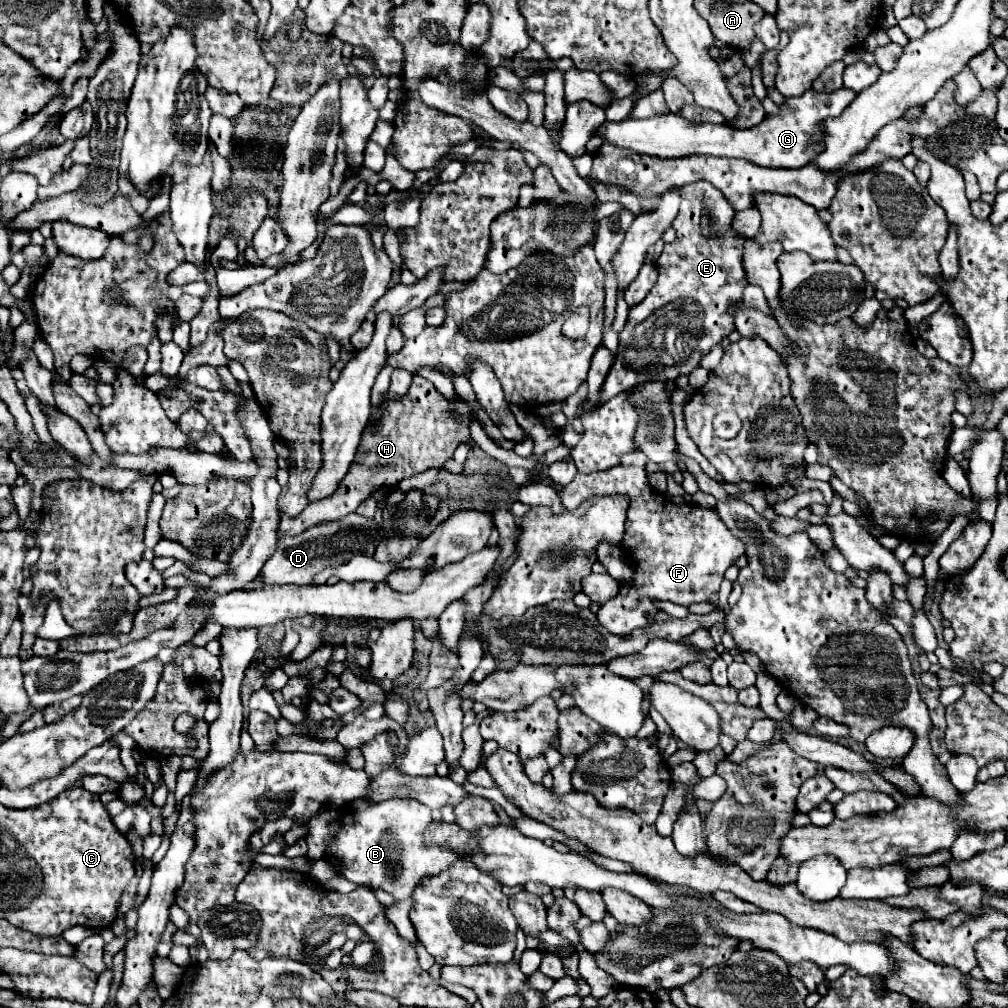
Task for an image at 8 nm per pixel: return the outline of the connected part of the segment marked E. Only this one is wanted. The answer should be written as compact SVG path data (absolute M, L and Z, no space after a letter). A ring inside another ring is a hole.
M708 181L688 183L676 189L682 195L680 211L672 221L676 239L664 245L656 263L660 273L656 285L642 303L628 311L628 323L620 333L618 355L604 383L604 391L600 391L602 403L644 380L667 381L675 380L680 374L689 375L702 355L734 331L734 319L728 315L728 309L732 301L742 299L746 287L742 267L746 237L732 229L734 209ZM702 203L706 203L710 215L710 233L714 239L708 239L700 229L700 217L704 215Z

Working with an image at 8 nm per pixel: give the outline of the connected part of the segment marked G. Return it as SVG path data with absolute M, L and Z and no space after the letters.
M842 87L832 93L818 93L808 89L800 97L784 99L776 115L768 113L764 121L750 129L734 131L730 125L712 125L712 123L692 123L680 115L666 113L656 119L624 119L618 123L604 123L598 137L608 143L614 143L636 153L648 153L654 157L684 157L692 153L700 155L720 155L720 157L738 157L760 167L770 169L800 169L816 159L824 151L824 129L822 123L828 117L838 117L856 97L856 91Z

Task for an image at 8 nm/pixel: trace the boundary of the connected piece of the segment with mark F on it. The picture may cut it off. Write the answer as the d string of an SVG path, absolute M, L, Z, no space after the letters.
M632 451L626 453L620 459L620 465L608 469L608 471L600 471L596 475L584 475L584 473L576 473L574 481L568 483L564 487L564 491L560 491L560 499L564 503L564 509L572 511L576 509L582 501L598 497L598 495L628 495L630 497L630 513L628 519L630 523L626 523L626 537L624 537L624 549L628 549L629 555L634 559L634 581L636 585L622 585L620 593L606 601L602 605L602 609L598 611L598 619L600 623L614 635L626 637L630 635L634 629L638 627L648 627L648 623L652 623L654 615L658 613L658 609L652 605L650 597L656 599L664 599L664 601L672 601L678 605L688 607L690 603L700 603L700 601L708 601L714 593L718 593L720 583L724 579L724 571L736 563L738 557L742 557L746 553L746 545L734 537L728 527L724 525L724 521L718 517L718 513L714 509L702 509L696 505L674 505L670 499L666 499L664 495L658 495L650 489L650 483L646 479L646 455L640 451Z

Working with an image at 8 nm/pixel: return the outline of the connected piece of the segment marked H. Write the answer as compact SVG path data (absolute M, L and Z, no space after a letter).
M416 375L408 395L398 401L386 401L378 427L366 429L364 439L358 447L356 463L352 463L336 493L328 499L322 499L320 503L310 503L296 519L282 517L278 535L298 535L308 527L318 525L320 521L338 521L348 513L354 513L356 507L382 485L398 485L404 477L410 477L414 473L444 469L446 461L452 459L458 445L442 445L442 431L438 431L438 397L440 393L436 391L436 387L424 377Z

